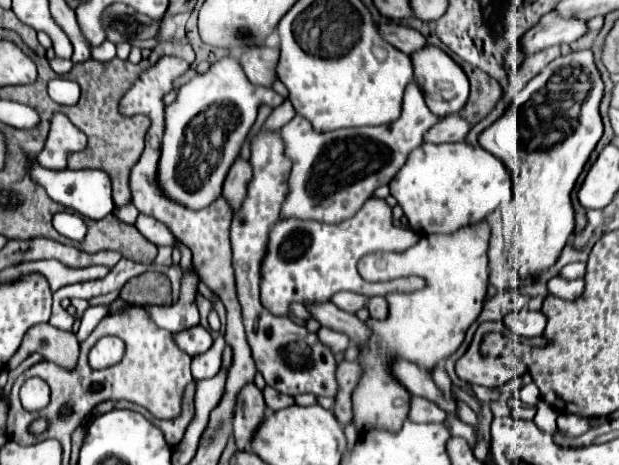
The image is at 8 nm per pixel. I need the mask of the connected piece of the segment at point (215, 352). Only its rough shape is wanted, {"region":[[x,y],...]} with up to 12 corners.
{"region":[[218,336],[208,352],[192,358],[196,380],[212,378],[220,370],[224,336]]}

